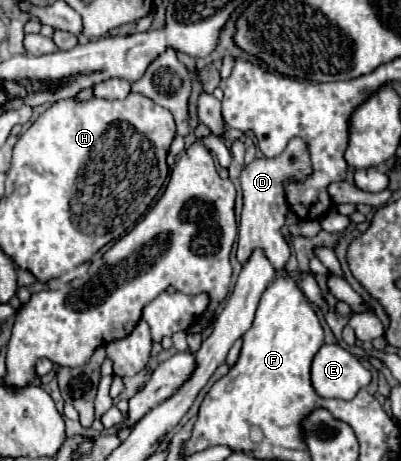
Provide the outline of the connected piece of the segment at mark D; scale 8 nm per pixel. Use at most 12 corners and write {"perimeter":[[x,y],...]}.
{"perimeter":[[302,138],[240,174],[244,208],[238,260],[264,248],[282,270],[286,182],[304,182],[312,160]]}

